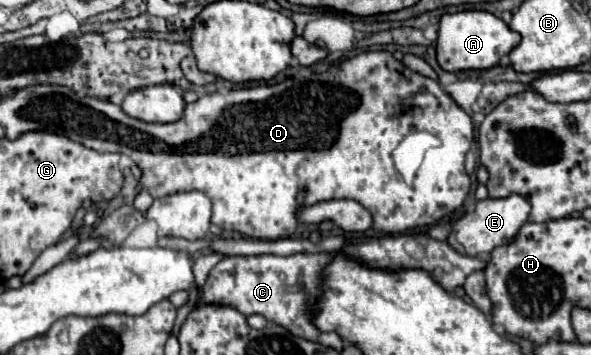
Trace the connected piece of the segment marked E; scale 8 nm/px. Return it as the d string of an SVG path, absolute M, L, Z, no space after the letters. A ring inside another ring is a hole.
M508 195L502 199L492 199L492 197L482 199L476 203L476 209L472 213L466 213L454 223L452 233L448 237L448 245L460 251L462 255L472 255L472 257L480 253L490 253L494 247L510 243L516 237L522 223L528 221L528 213L530 213L530 203L522 195Z

